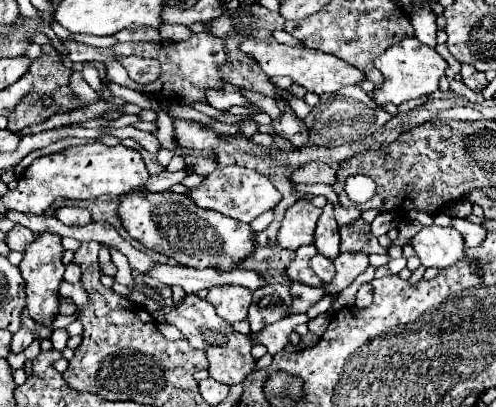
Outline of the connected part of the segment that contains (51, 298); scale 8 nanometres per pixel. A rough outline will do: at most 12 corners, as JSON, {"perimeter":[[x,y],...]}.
{"perimeter":[[42,232],[26,246],[20,272],[30,318],[58,314],[62,238]]}

